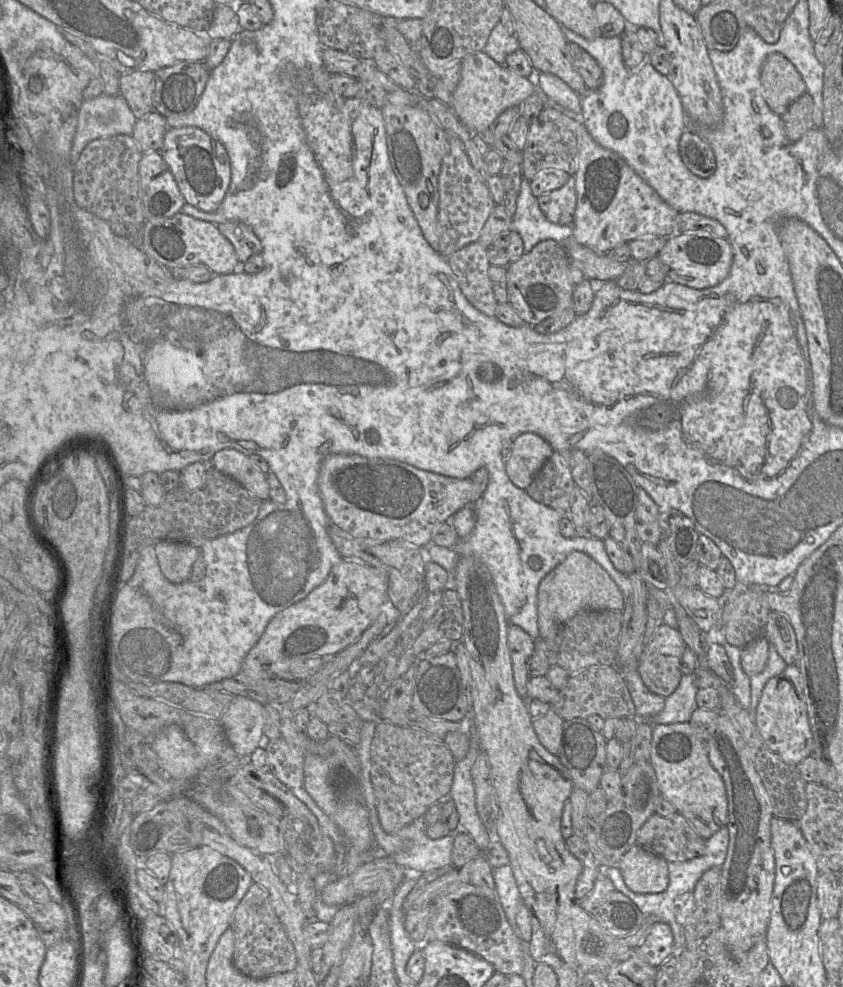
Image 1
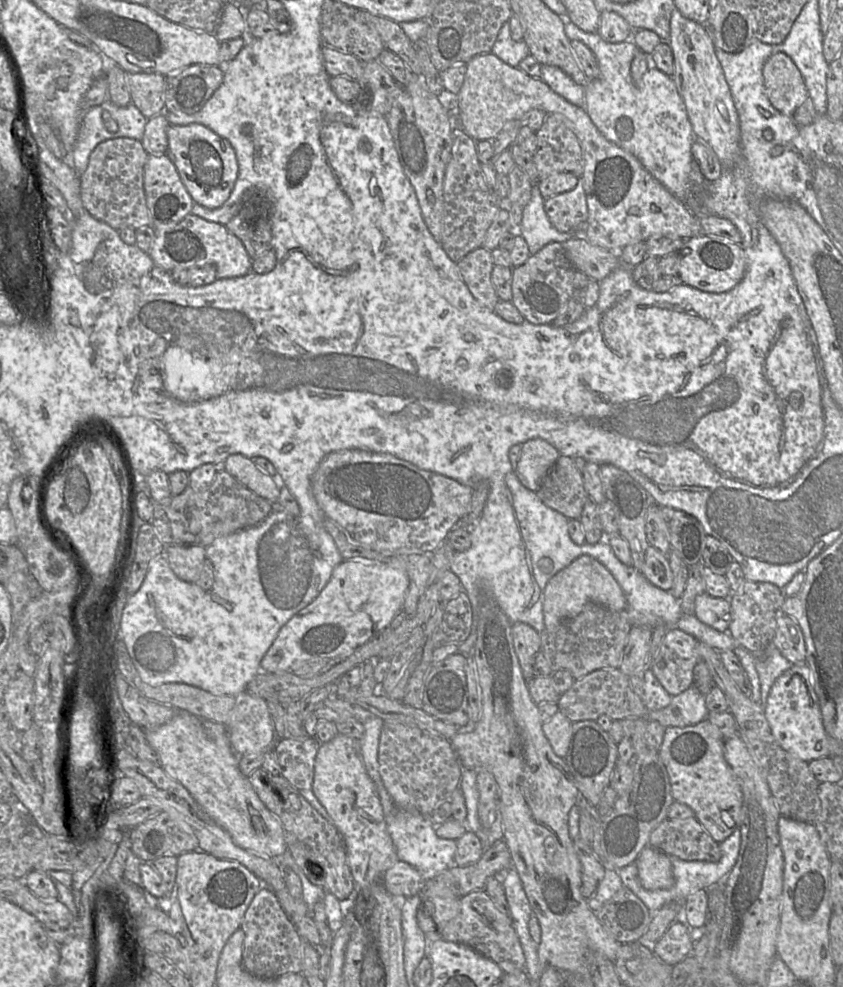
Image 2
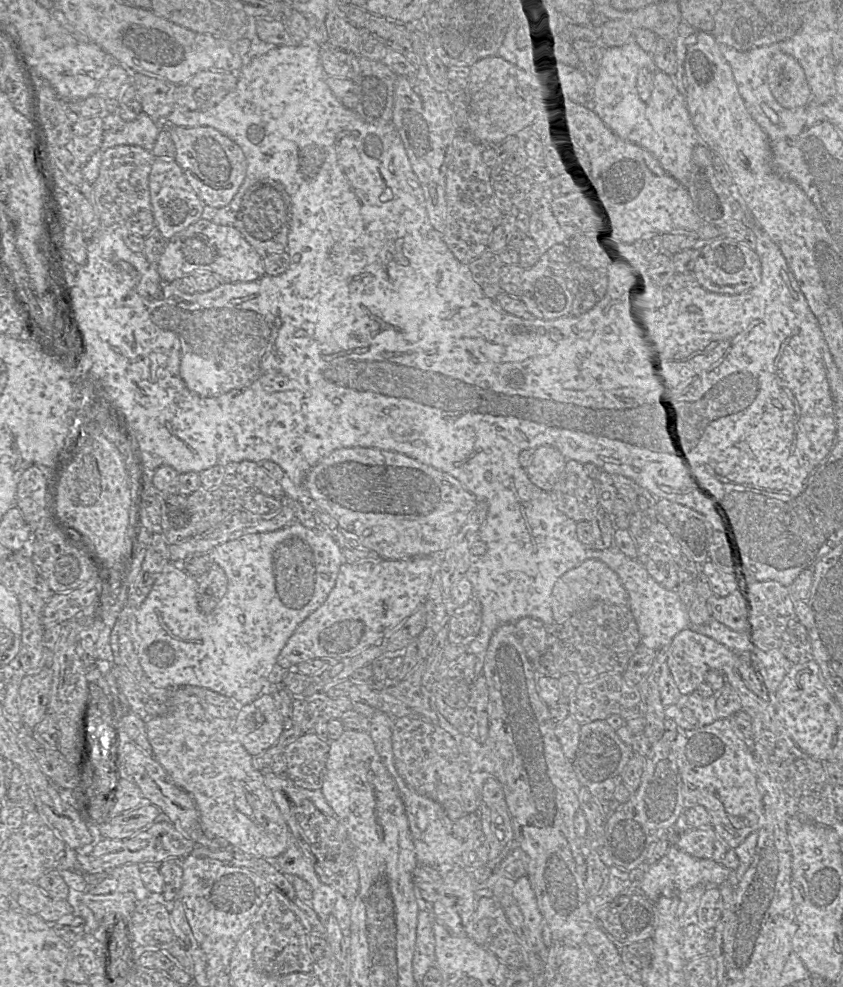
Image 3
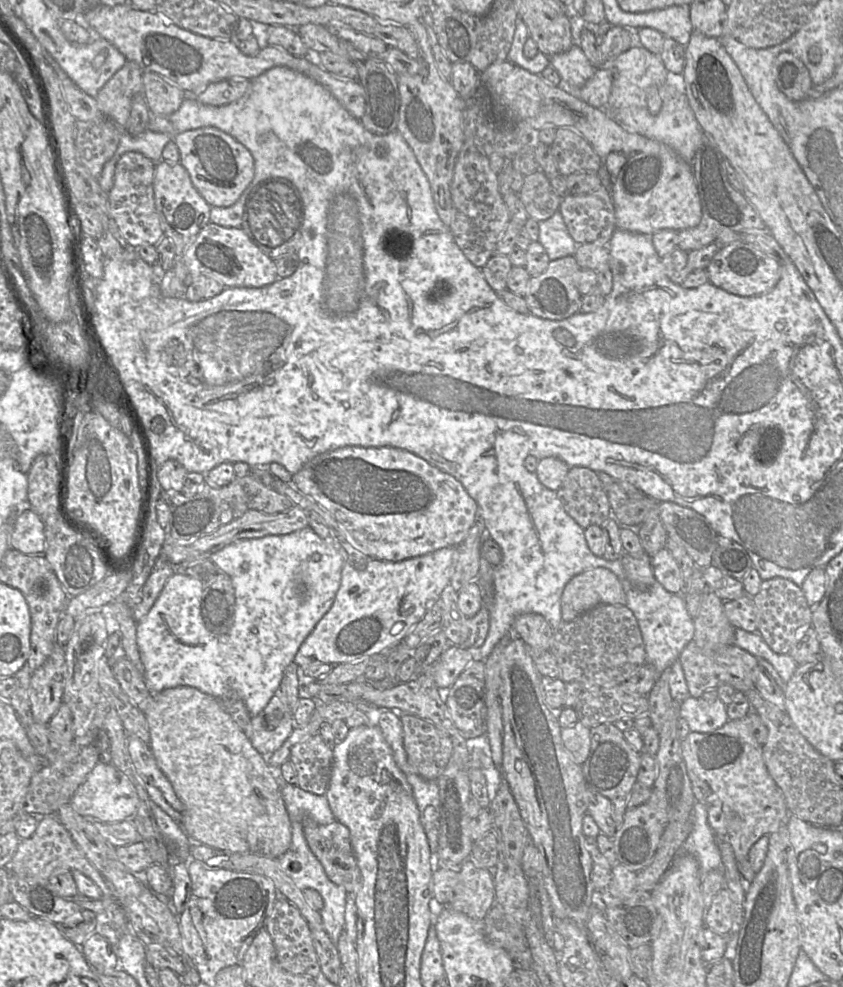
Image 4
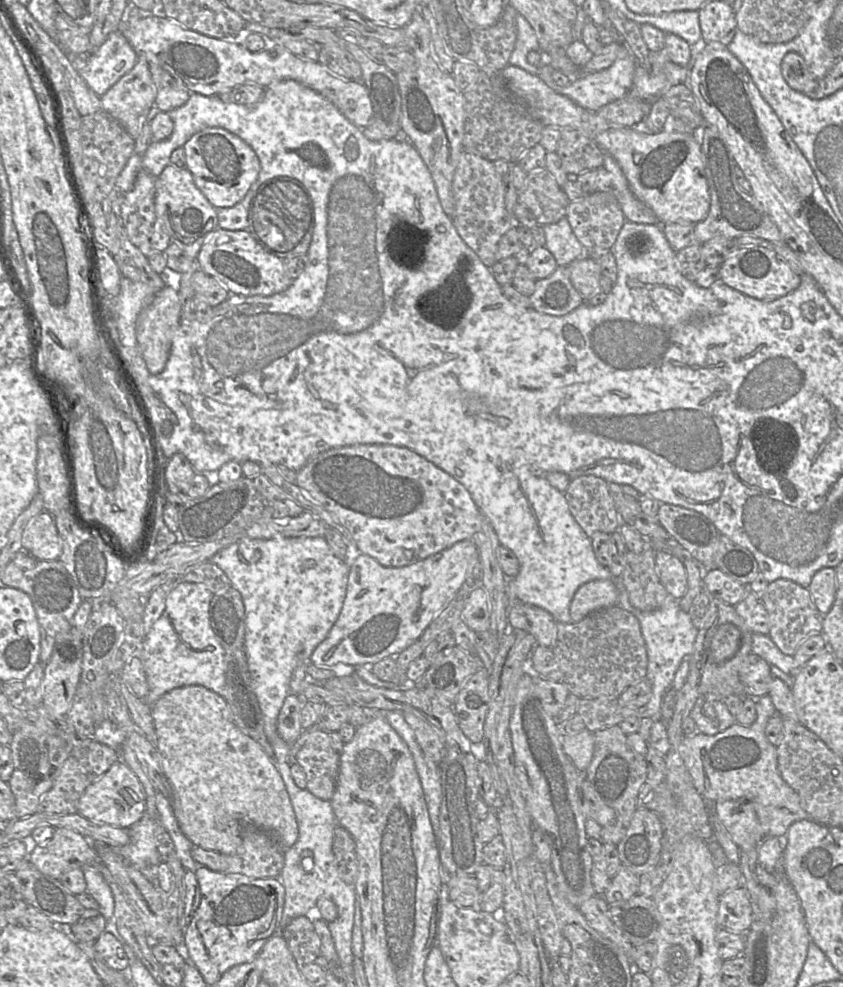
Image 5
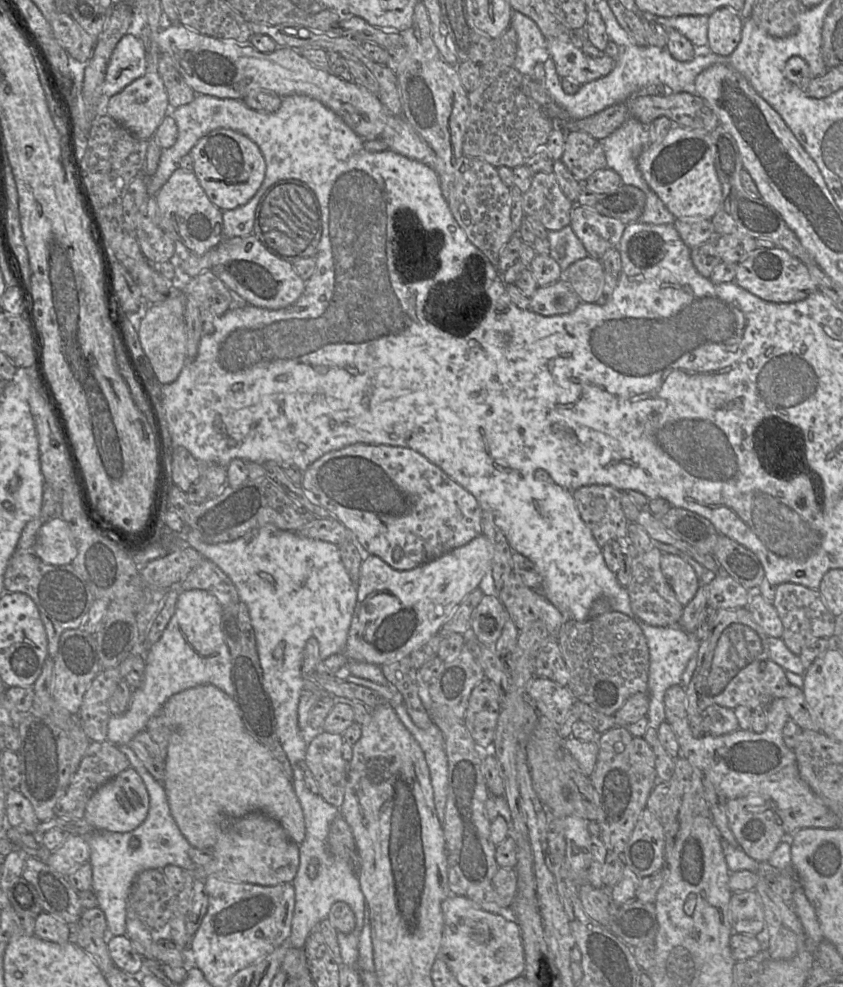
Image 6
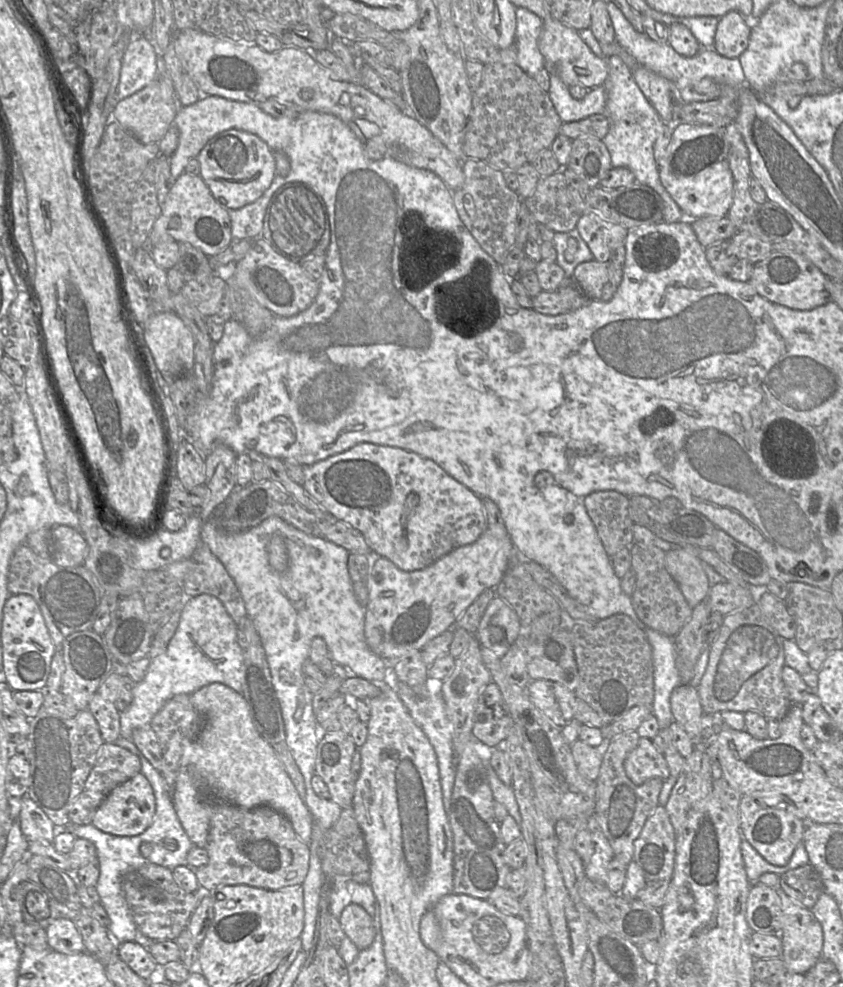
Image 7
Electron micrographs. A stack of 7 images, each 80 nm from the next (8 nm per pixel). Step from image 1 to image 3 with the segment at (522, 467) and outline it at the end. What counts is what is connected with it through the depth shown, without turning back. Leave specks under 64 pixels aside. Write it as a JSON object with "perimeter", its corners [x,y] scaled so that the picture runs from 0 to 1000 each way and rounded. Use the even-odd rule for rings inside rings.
{"perimeter":[[[651,451],[636,453],[630,470],[624,475],[629,487],[648,498],[652,498],[661,488],[673,468],[673,464]]]}

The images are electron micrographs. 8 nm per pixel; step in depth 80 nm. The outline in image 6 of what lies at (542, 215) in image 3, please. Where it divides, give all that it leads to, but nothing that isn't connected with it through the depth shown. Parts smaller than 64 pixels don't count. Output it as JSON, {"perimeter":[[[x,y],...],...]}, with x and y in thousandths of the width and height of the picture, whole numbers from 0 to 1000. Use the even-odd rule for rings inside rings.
{"perimeter":[[[676,228],[662,234],[650,234],[649,243],[652,247],[652,259],[663,267],[667,281],[668,276],[679,266],[699,259],[692,246]]]}

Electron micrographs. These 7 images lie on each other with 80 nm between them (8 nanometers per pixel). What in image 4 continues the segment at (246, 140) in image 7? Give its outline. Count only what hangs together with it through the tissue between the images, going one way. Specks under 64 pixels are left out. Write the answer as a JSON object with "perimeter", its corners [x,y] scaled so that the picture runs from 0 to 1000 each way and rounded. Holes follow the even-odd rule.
{"perimeter":[[[259,130],[218,133],[209,136],[205,143],[214,153],[214,166],[223,173],[230,189],[251,210],[275,209],[301,180],[301,161],[297,153]]]}

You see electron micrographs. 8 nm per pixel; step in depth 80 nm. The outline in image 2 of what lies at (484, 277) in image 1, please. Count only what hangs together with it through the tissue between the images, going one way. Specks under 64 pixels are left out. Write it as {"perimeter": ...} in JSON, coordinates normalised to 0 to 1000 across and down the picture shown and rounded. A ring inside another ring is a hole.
{"perimeter":[[[568,250],[543,266],[549,285],[561,302],[573,311],[585,315],[593,304],[582,286],[585,266],[582,254]]]}

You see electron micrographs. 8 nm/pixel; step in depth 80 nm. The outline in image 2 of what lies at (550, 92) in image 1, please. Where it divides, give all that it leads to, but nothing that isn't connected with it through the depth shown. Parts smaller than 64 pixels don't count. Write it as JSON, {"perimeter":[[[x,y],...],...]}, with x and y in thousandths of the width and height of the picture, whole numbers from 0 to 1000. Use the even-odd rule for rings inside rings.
{"perimeter":[[[643,66],[641,80],[674,103],[694,109],[694,88],[681,83],[681,81],[663,68]]]}

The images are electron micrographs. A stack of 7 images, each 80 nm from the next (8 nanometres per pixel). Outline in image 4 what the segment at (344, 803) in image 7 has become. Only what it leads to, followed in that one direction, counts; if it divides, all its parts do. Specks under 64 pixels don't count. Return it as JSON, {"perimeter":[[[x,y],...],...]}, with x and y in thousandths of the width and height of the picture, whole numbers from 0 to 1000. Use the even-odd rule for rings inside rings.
{"perimeter":[[[378,743],[348,755],[344,760],[343,770],[351,780],[352,794],[357,799],[375,805],[386,805],[393,786],[395,761],[394,757],[386,753]]]}

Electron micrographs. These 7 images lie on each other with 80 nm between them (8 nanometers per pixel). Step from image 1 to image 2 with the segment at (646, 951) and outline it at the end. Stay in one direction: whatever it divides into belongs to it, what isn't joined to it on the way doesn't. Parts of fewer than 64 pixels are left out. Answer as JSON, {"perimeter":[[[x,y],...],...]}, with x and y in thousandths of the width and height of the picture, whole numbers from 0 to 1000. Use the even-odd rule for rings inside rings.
{"perimeter":[[[805,933],[798,934],[788,947],[773,958],[775,966],[788,976],[801,978],[821,965],[821,941]]]}

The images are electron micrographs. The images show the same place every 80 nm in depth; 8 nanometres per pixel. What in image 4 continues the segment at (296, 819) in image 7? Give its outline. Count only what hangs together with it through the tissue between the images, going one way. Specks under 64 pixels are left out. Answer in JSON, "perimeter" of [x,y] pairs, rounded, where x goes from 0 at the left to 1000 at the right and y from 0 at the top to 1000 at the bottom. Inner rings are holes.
{"perimeter":[[[211,695],[181,703],[172,723],[178,741],[178,758],[187,777],[217,814],[215,837],[230,854],[325,870],[343,860],[346,835],[332,795],[323,782],[324,776],[300,757],[259,708],[227,695]]]}

